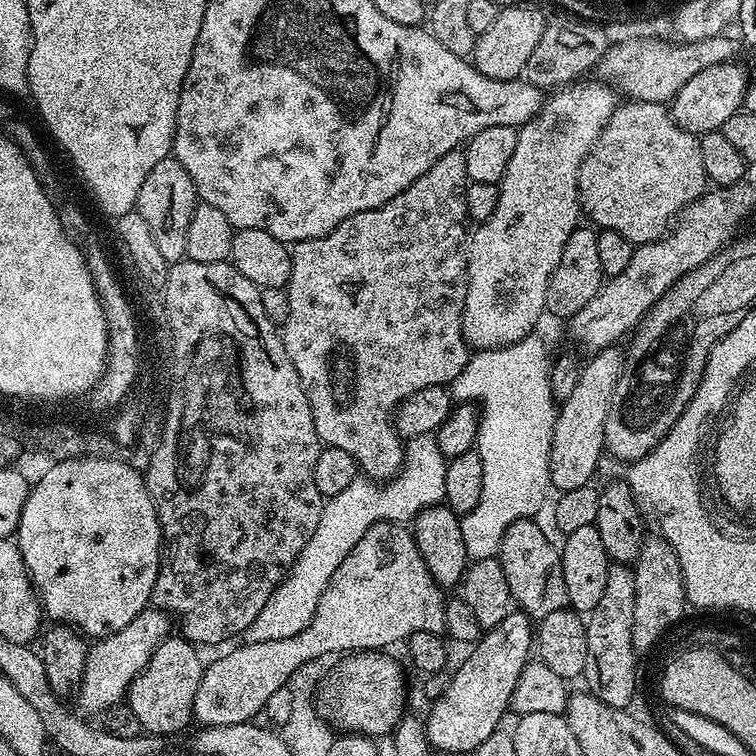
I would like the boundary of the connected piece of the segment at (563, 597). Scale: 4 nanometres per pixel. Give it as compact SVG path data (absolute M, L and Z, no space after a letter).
M535 519L515 520L506 530L500 543L498 559L506 570L506 582L510 582L510 594L515 607L533 621L539 622L554 610L569 607L566 578L562 574L560 548L548 541L548 536L536 525Z

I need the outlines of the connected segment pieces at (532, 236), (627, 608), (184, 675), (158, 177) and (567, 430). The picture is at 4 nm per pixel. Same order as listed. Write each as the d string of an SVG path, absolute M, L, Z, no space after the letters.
M575 83L565 87L543 101L540 113L528 120L516 133L514 154L504 171L504 178L498 185L500 193L496 205L488 216L488 221L477 232L473 231L468 244L468 285L466 302L462 310L462 330L464 338L473 349L505 348L522 338L533 335L540 315L545 315L548 278L562 250L566 238L578 226L581 219L580 188L578 178L580 167L598 142L608 119L616 113L618 96L609 85Z
M609 563L606 574L606 590L602 590L602 599L598 601L598 606L594 606L594 610L587 613L584 625L586 642L588 643L588 661L584 667L583 679L588 680L587 687L592 695L602 702L606 702L606 706L622 709L627 709L628 703L636 696L636 661L638 661L638 655L635 652L632 633L635 622L635 576L635 571L629 565Z
M179 634L169 635L156 647L144 671L134 678L126 693L126 704L145 733L168 738L171 732L180 732L193 723L194 694L198 694L198 682L202 682L206 667L196 652L197 645L191 640Z
M174 158L158 162L158 166L154 166L150 174L146 174L142 190L138 190L135 211L140 212L152 227L154 243L158 245L158 251L164 260L175 262L185 259L186 234L197 203L196 187L190 174L186 174L184 167Z
M613 346L603 348L591 357L592 361L581 367L580 377L574 392L570 398L566 398L564 403L559 405L556 414L556 425L554 426L554 438L550 446L550 458L548 459L548 469L550 470L550 484L557 493L566 490L578 490L578 486L592 484L592 475L596 472L596 467L600 464L600 455L605 455L604 431L606 430L606 414L610 410L610 402L614 394L614 386L618 386L618 378L624 369L625 353L619 347Z

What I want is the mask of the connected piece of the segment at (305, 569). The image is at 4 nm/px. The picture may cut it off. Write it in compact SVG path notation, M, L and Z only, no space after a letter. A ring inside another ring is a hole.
M431 436L411 437L404 445L404 464L396 477L387 482L358 478L338 494L324 501L322 518L318 527L310 534L310 542L298 554L288 572L288 577L270 594L266 606L248 628L247 639L251 642L274 642L282 638L297 636L314 618L318 600L326 590L334 570L342 566L342 558L358 546L362 534L370 530L379 520L411 522L423 508L443 503L446 490L448 459L442 454L436 439Z

